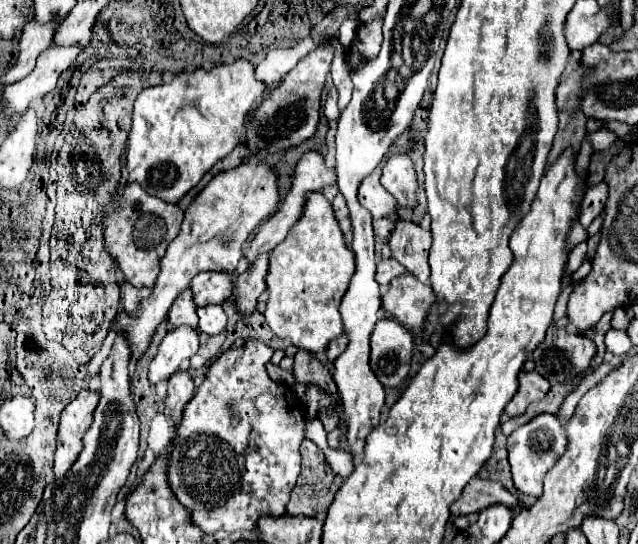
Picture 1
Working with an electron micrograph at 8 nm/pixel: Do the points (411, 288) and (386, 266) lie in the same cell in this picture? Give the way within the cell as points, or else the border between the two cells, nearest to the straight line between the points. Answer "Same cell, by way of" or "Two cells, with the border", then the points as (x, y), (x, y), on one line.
Two cells, with the border (384, 290), (390, 286), (390, 283), (394, 279), (400, 278), (407, 272)

